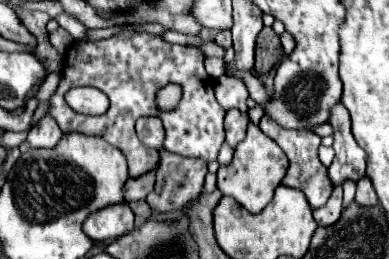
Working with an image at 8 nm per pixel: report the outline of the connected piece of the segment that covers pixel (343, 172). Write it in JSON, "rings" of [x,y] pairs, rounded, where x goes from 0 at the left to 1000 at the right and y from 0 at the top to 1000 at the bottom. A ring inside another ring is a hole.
{"rings":[[[879,394],[848,417],[843,479],[859,494],[859,625],[843,649],[848,695],[859,718],[879,718],[884,695],[920,703],[941,656],[941,602],[936,579],[915,556],[900,510],[900,440]]]}

